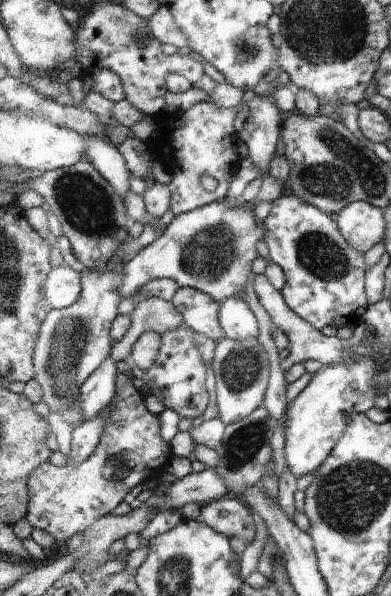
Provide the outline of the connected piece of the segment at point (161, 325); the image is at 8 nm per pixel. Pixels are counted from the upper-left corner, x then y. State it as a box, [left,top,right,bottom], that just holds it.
[110,296,185,361]

